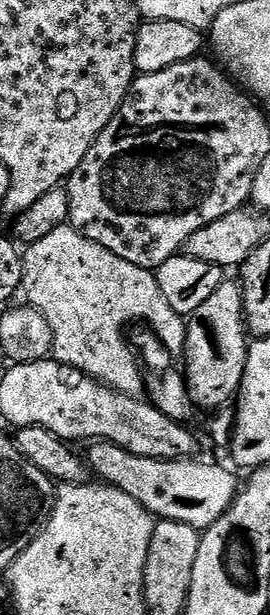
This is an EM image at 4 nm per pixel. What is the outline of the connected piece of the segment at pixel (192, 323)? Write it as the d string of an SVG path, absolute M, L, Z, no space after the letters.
M235 279L224 283L187 317L186 342L182 359L182 375L188 385L190 398L197 409L220 410L235 401L246 370L250 333L244 322L244 291Z

